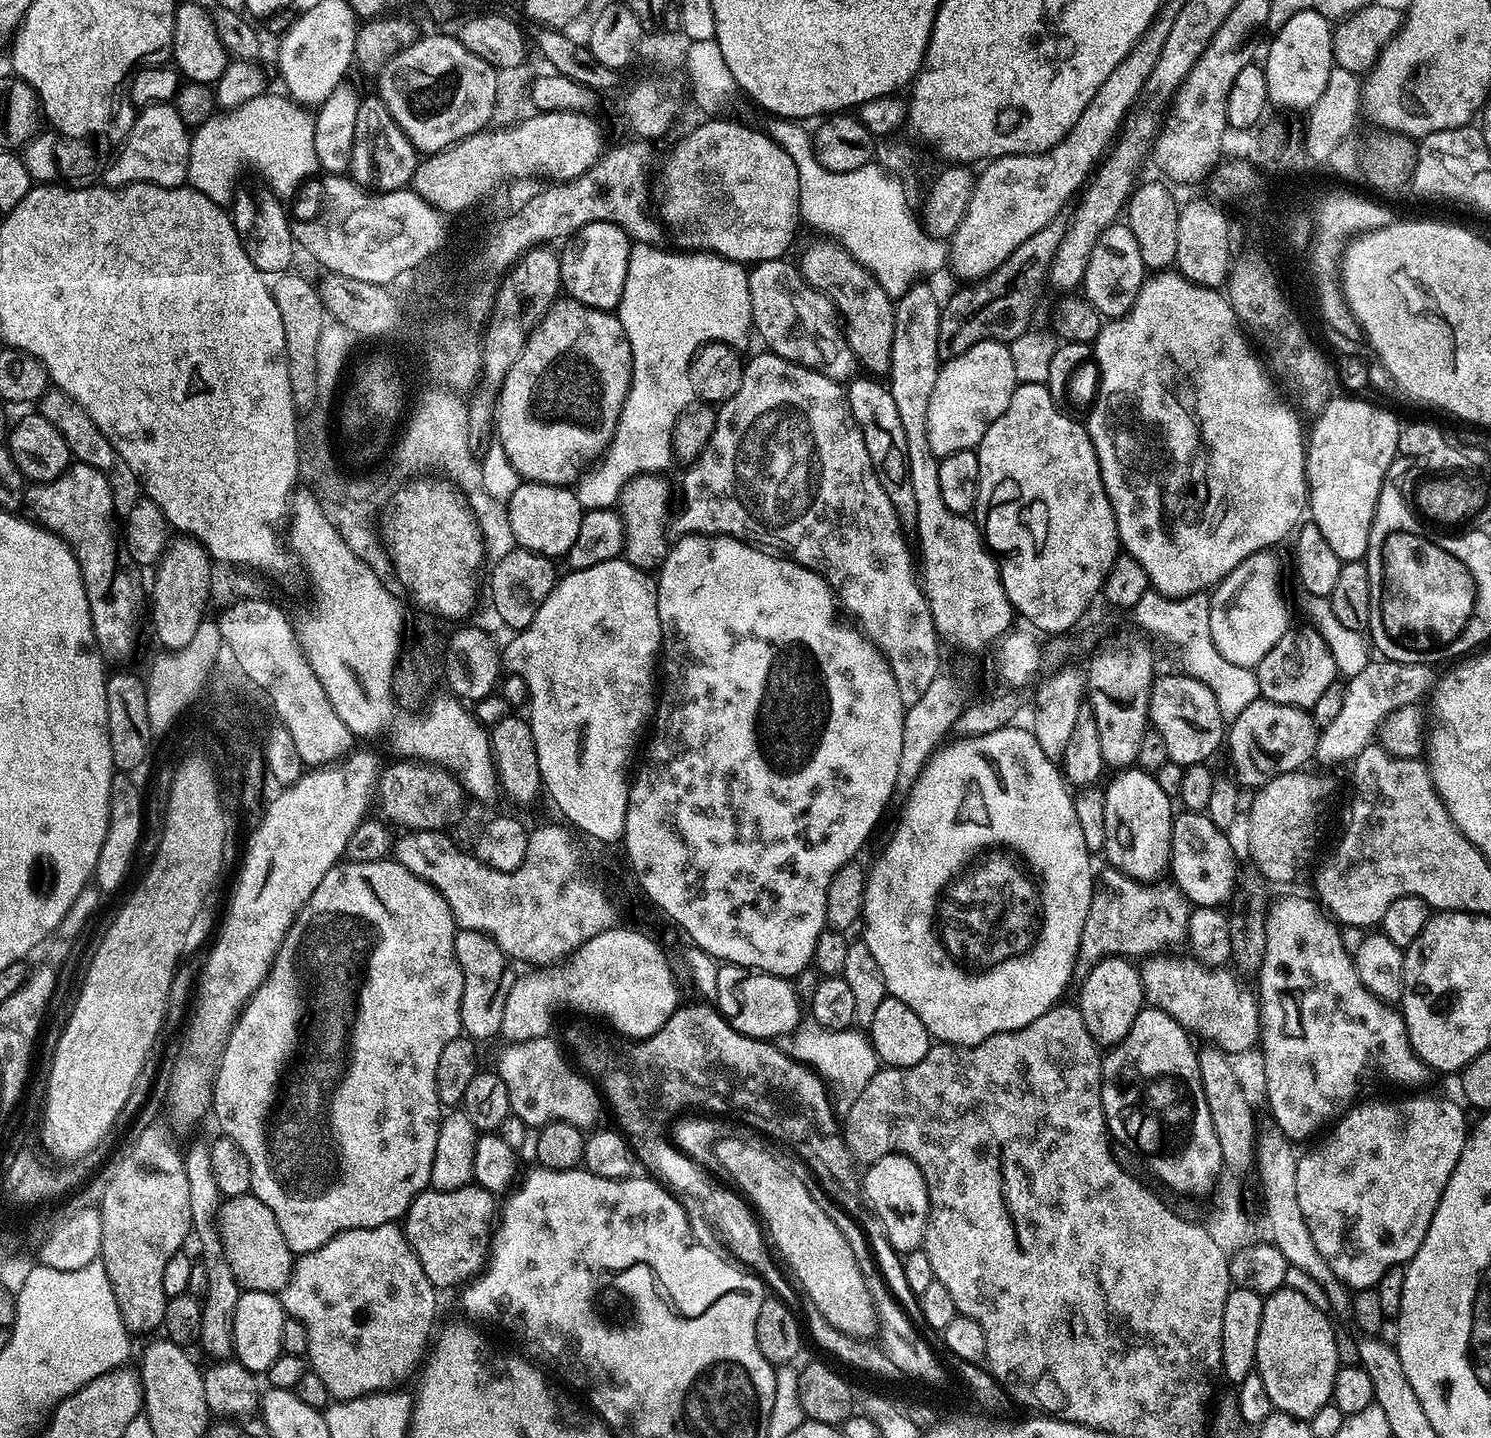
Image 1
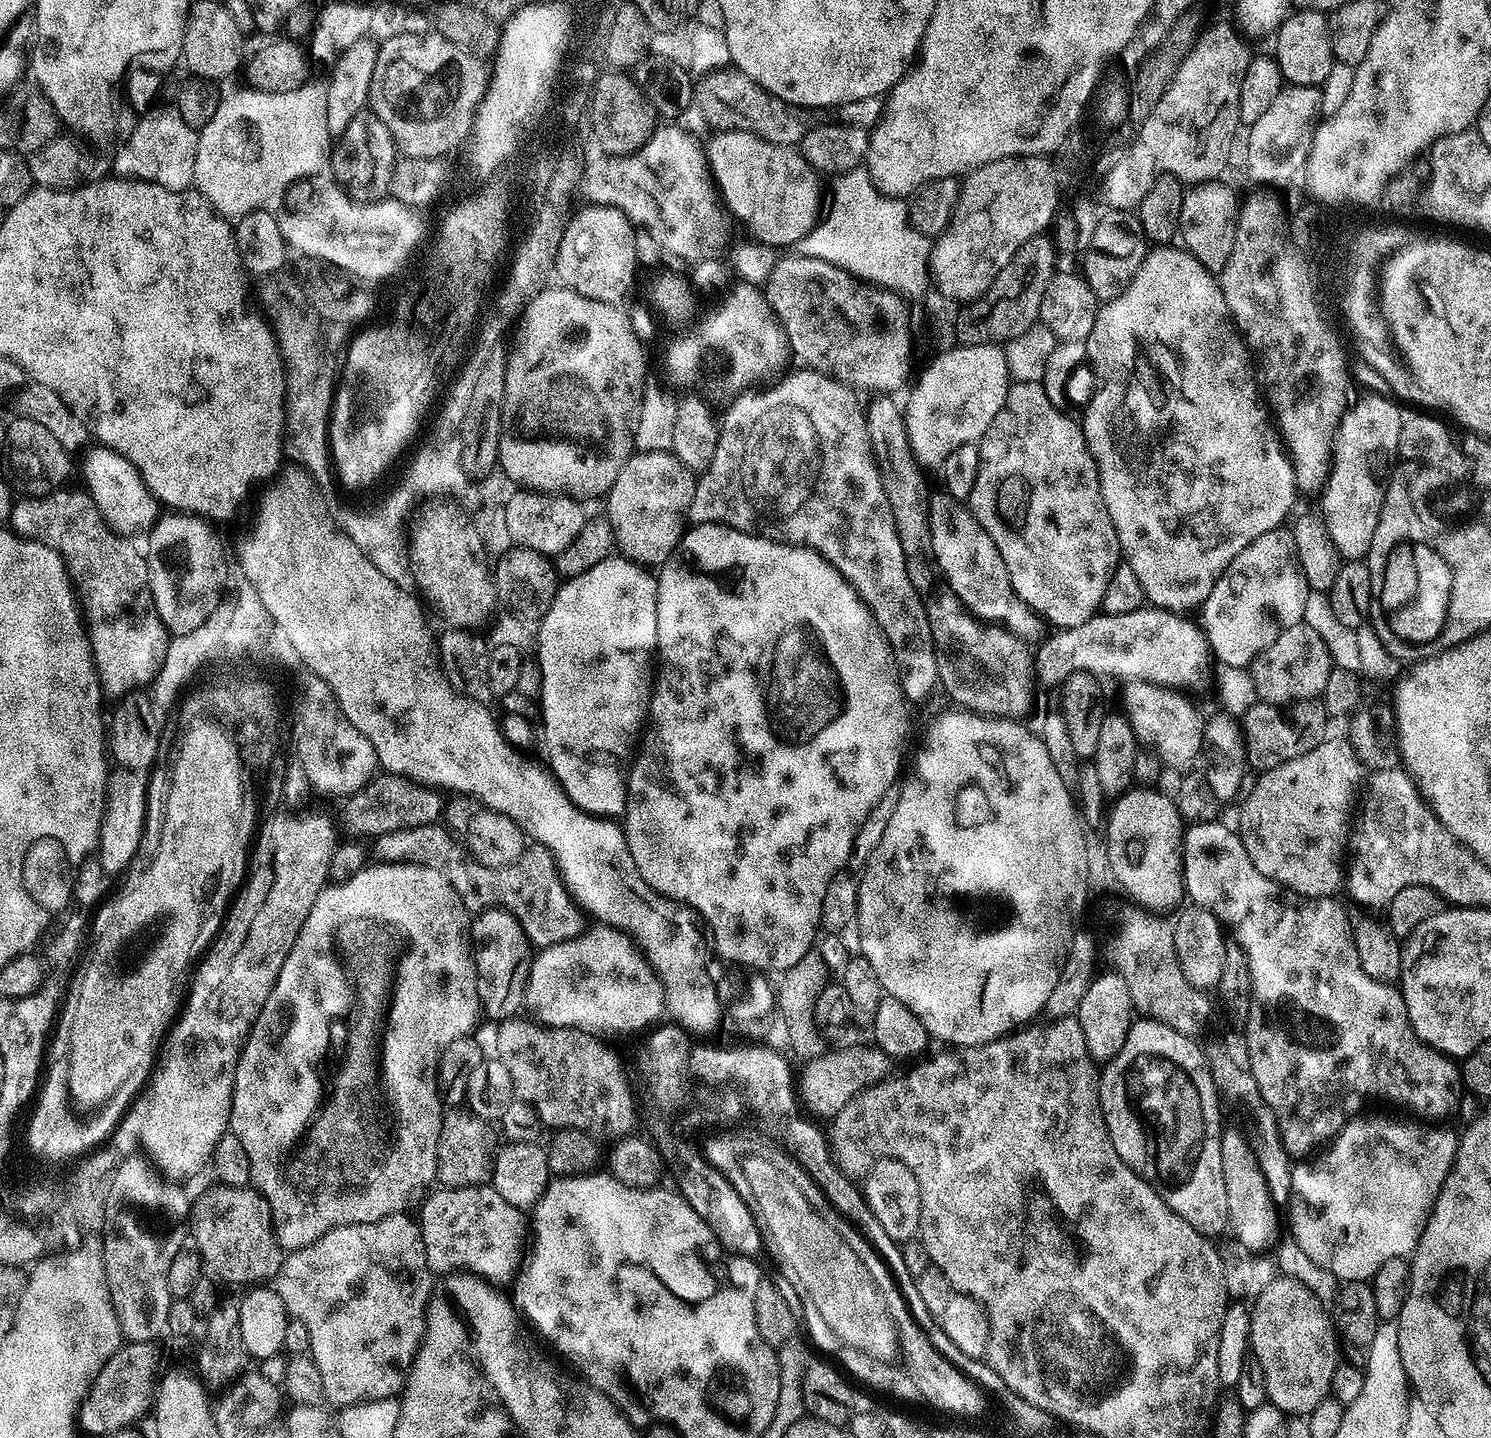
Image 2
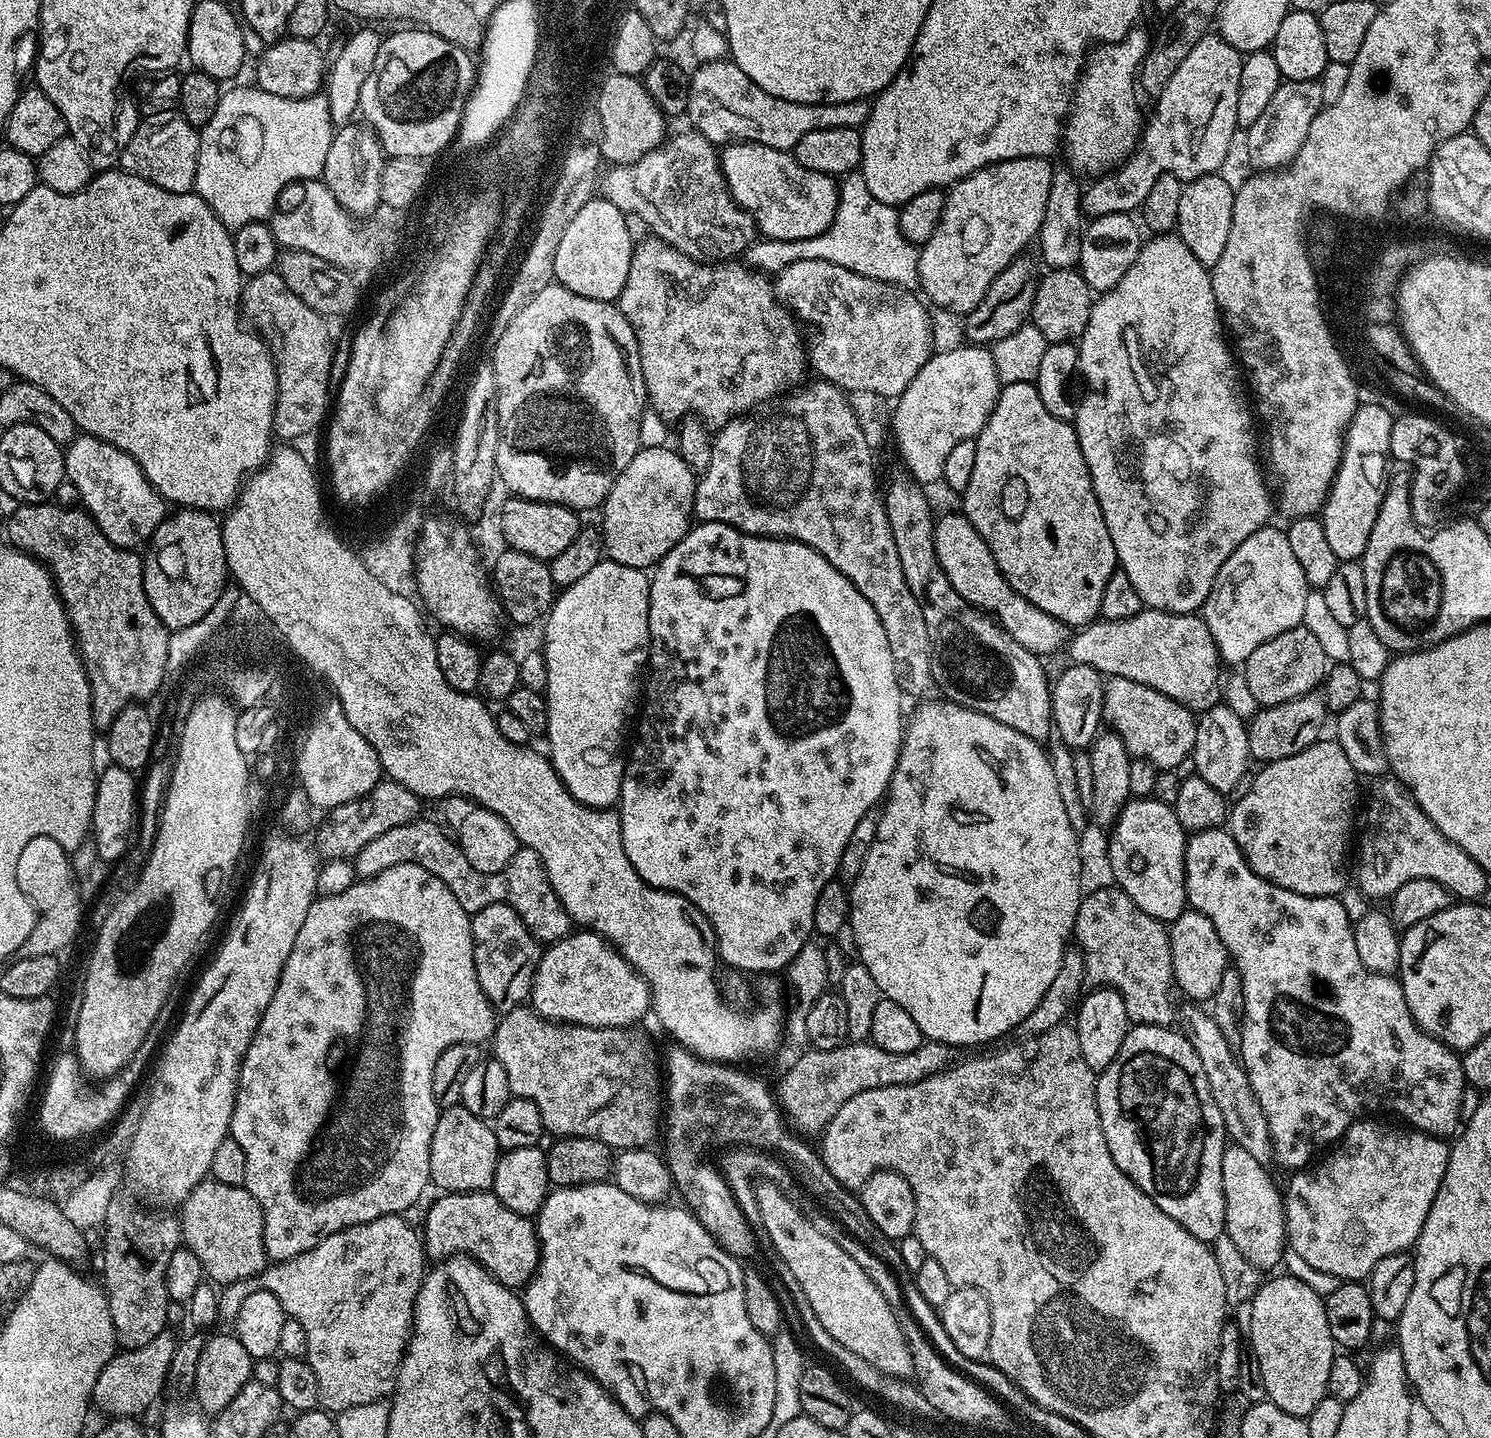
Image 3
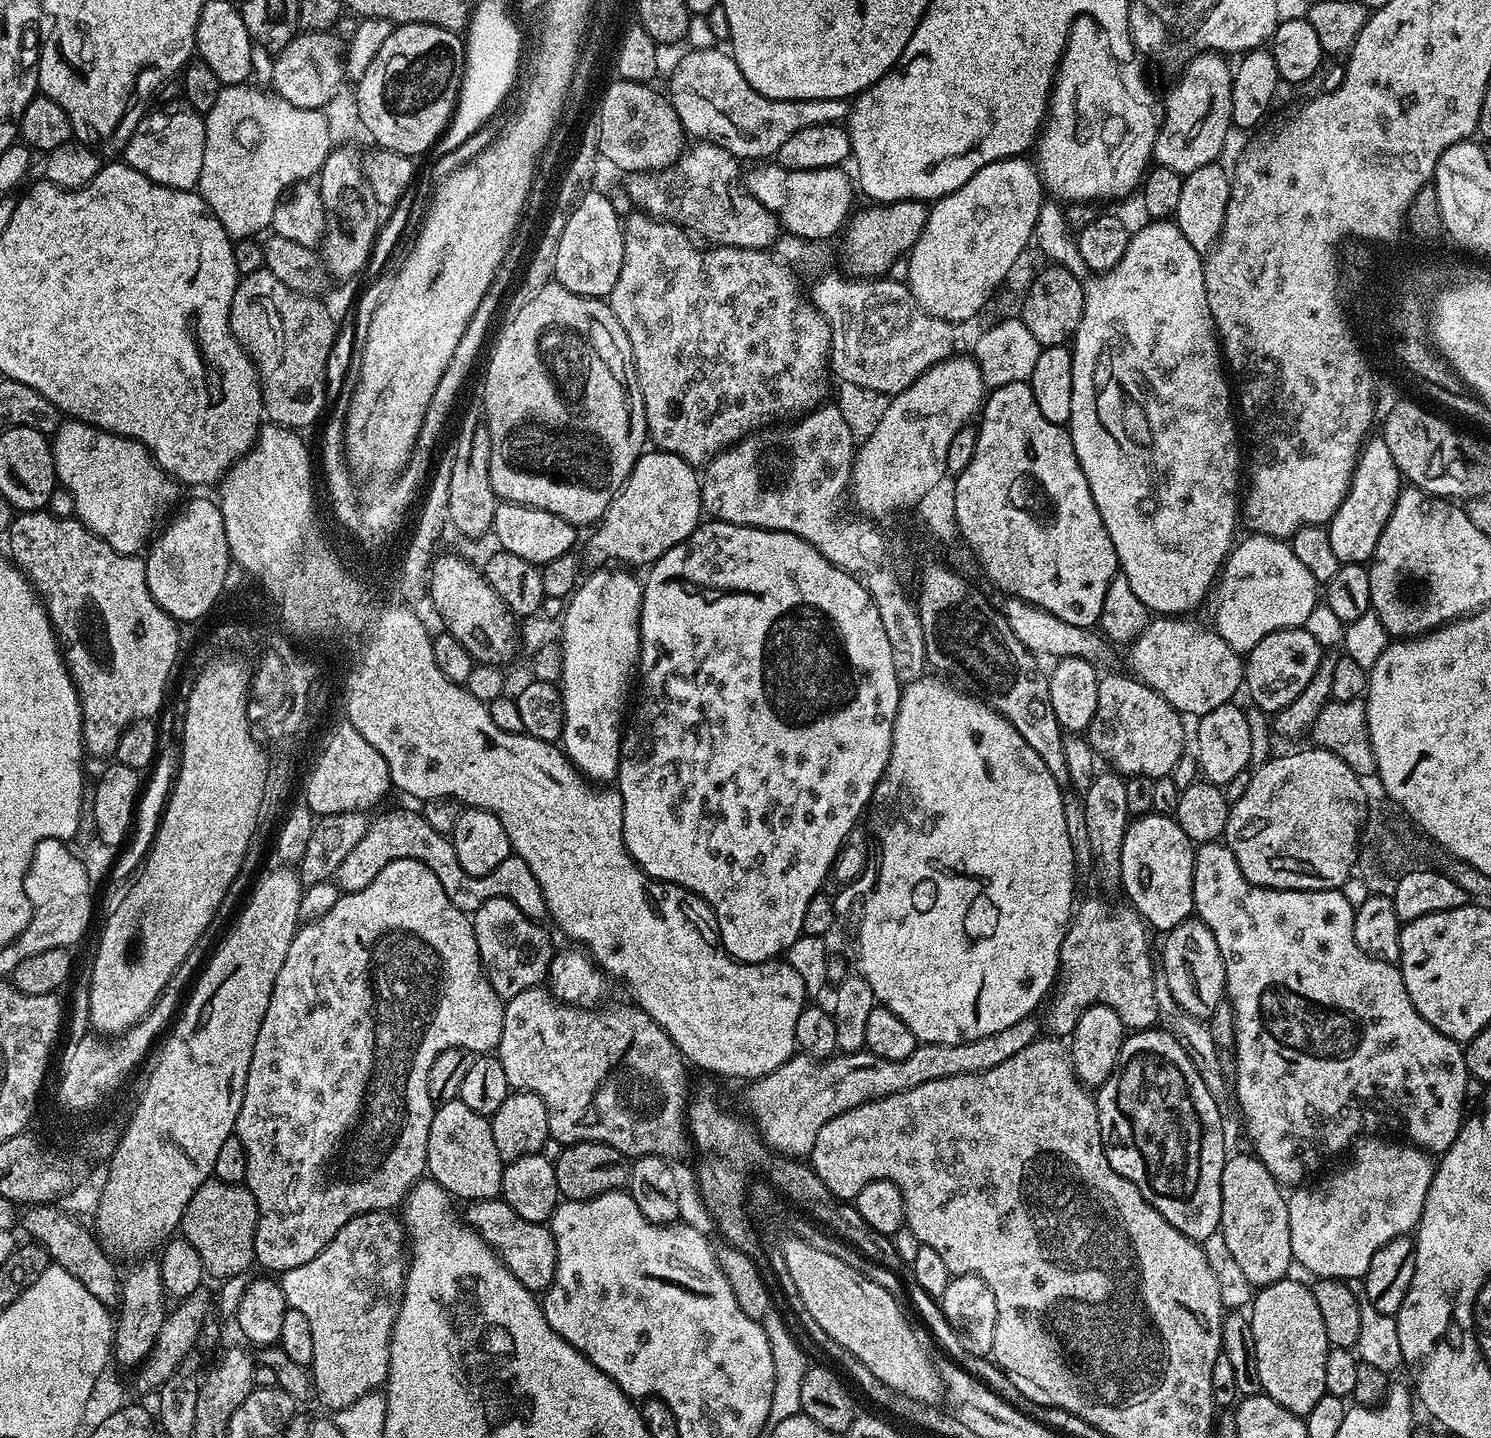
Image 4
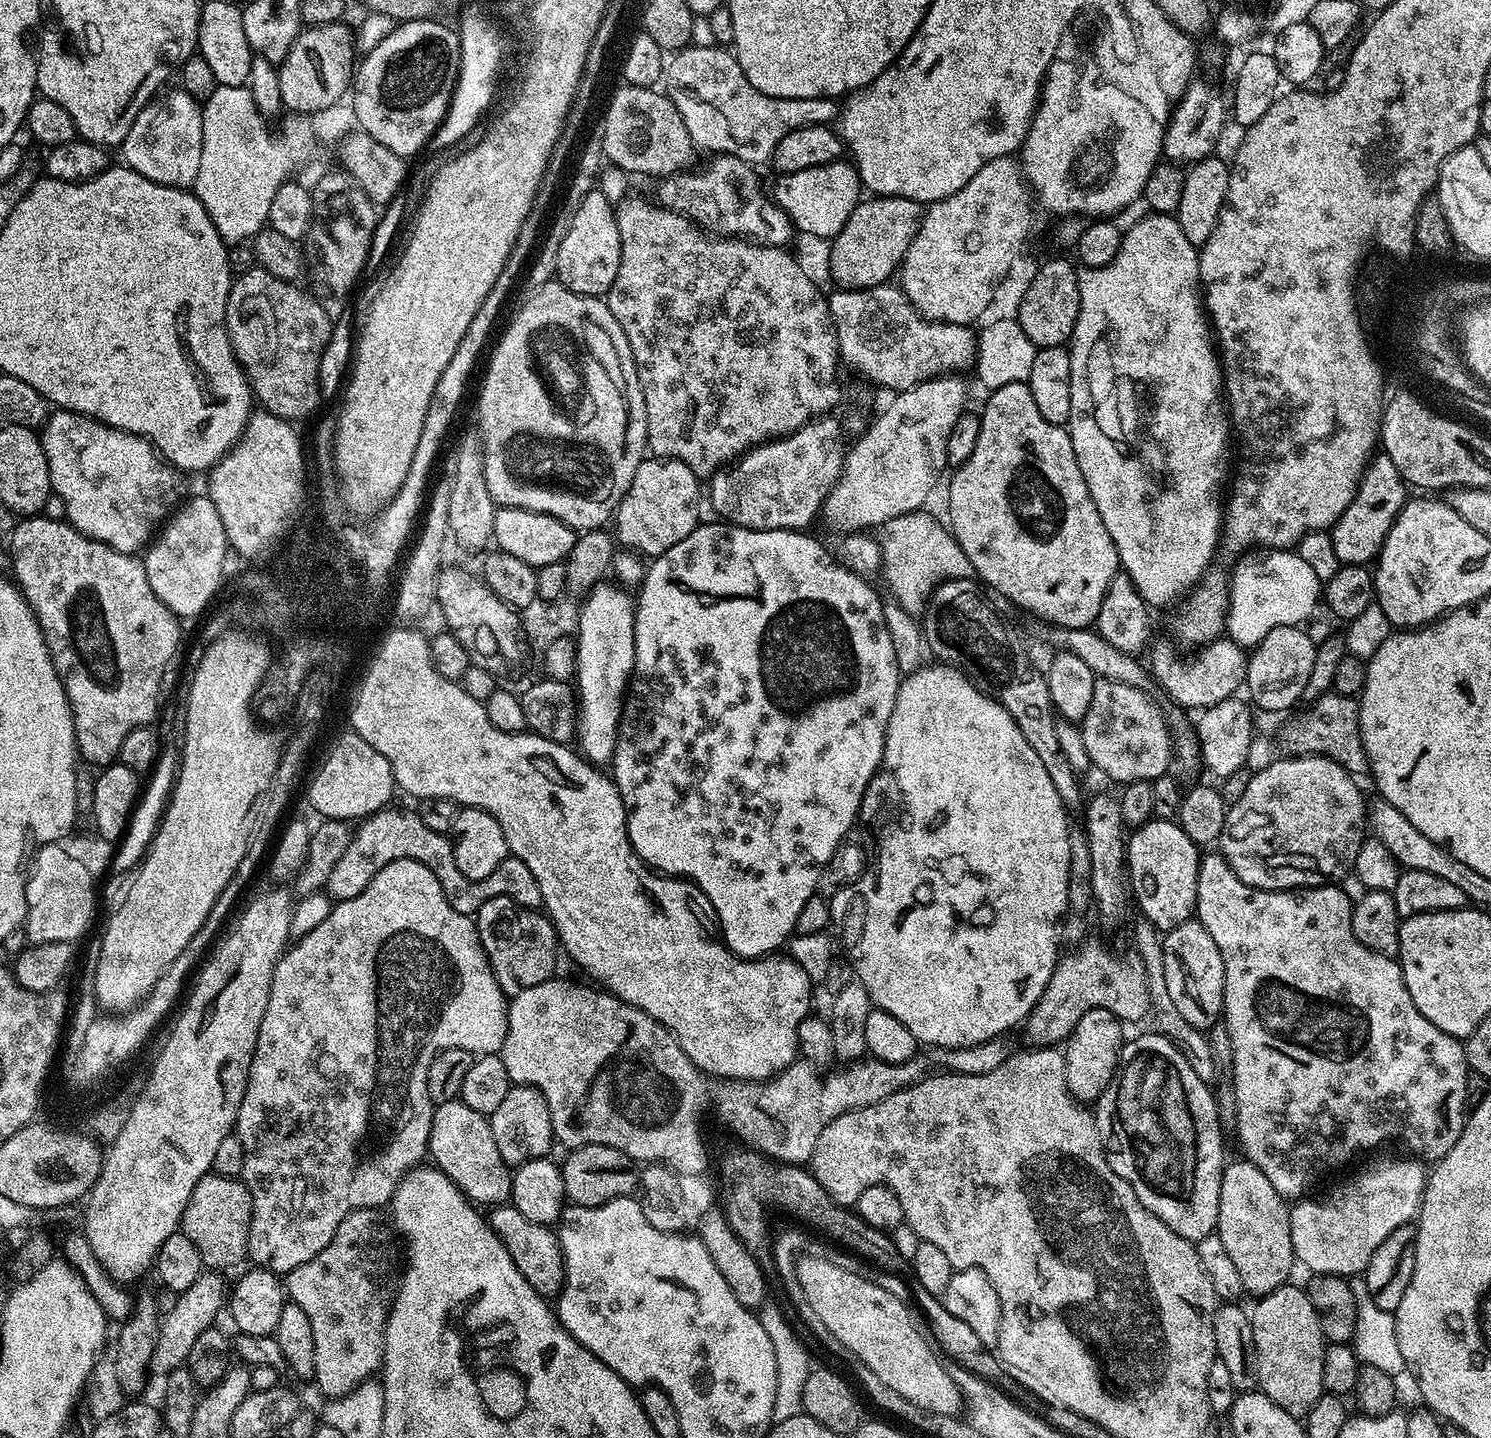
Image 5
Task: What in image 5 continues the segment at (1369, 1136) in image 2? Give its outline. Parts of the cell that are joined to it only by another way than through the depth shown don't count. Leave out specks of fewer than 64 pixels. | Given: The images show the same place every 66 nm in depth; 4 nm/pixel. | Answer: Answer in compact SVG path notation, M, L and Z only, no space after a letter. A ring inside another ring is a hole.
M1404 1156L1372 1160L1349 1180L1334 1185L1325 1196L1317 1200L1300 1198L1291 1205L1292 1250L1295 1259L1309 1268L1309 1273L1359 1277L1382 1241L1390 1238L1398 1226L1412 1224L1417 1219L1424 1198L1426 1168L1419 1159Z

